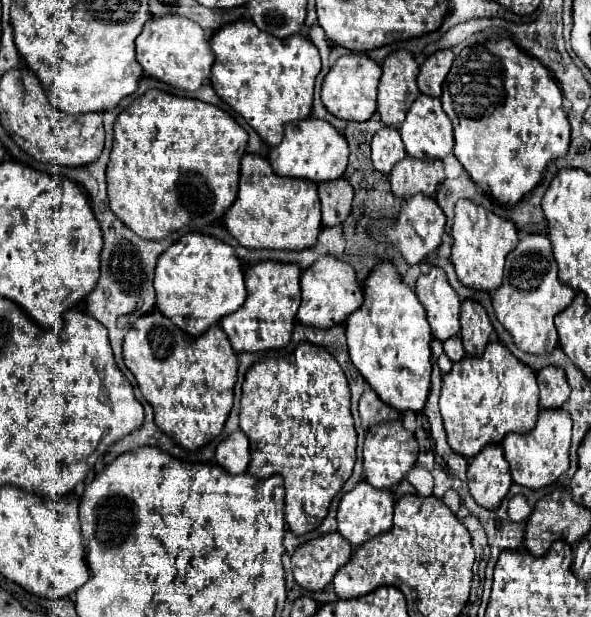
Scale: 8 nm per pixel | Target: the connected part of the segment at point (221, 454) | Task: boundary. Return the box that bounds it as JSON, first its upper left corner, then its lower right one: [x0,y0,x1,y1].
[215,430,249,474]

